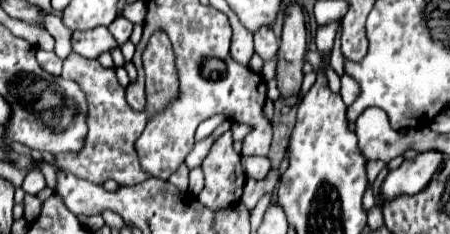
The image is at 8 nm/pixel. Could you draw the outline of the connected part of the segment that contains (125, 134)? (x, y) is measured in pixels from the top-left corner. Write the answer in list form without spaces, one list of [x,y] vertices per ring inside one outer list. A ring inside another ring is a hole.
[[[71,53],[63,61],[63,79],[75,81],[87,99],[87,139],[81,151],[77,153],[57,153],[55,165],[61,171],[73,173],[79,179],[91,181],[95,185],[101,185],[107,179],[117,181],[119,185],[135,185],[145,181],[149,175],[141,173],[141,167],[137,165],[137,153],[133,149],[135,139],[141,135],[147,119],[139,119],[139,113],[129,109],[125,101],[125,89],[117,83],[115,67],[105,69],[99,61],[81,57],[77,53]]]

